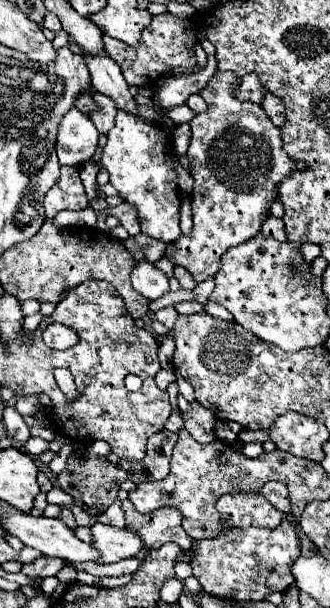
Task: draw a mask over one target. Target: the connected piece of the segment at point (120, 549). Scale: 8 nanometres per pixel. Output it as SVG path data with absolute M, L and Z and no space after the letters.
M104 523L92 525L92 537L92 545L98 547L102 555L100 563L116 563L128 557L136 557L144 549L144 543L136 531L118 529Z

